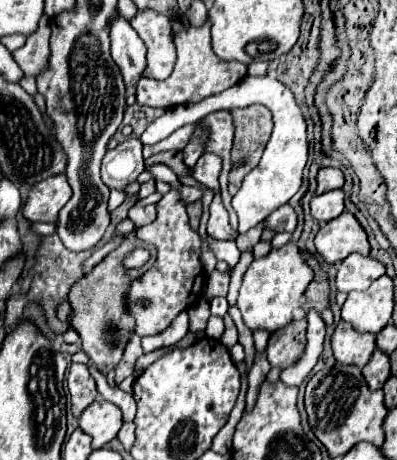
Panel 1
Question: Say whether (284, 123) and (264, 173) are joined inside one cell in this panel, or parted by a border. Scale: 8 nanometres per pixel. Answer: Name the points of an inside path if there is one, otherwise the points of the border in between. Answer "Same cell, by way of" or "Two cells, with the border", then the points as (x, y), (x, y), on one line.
Same cell, by way of (278, 150)

